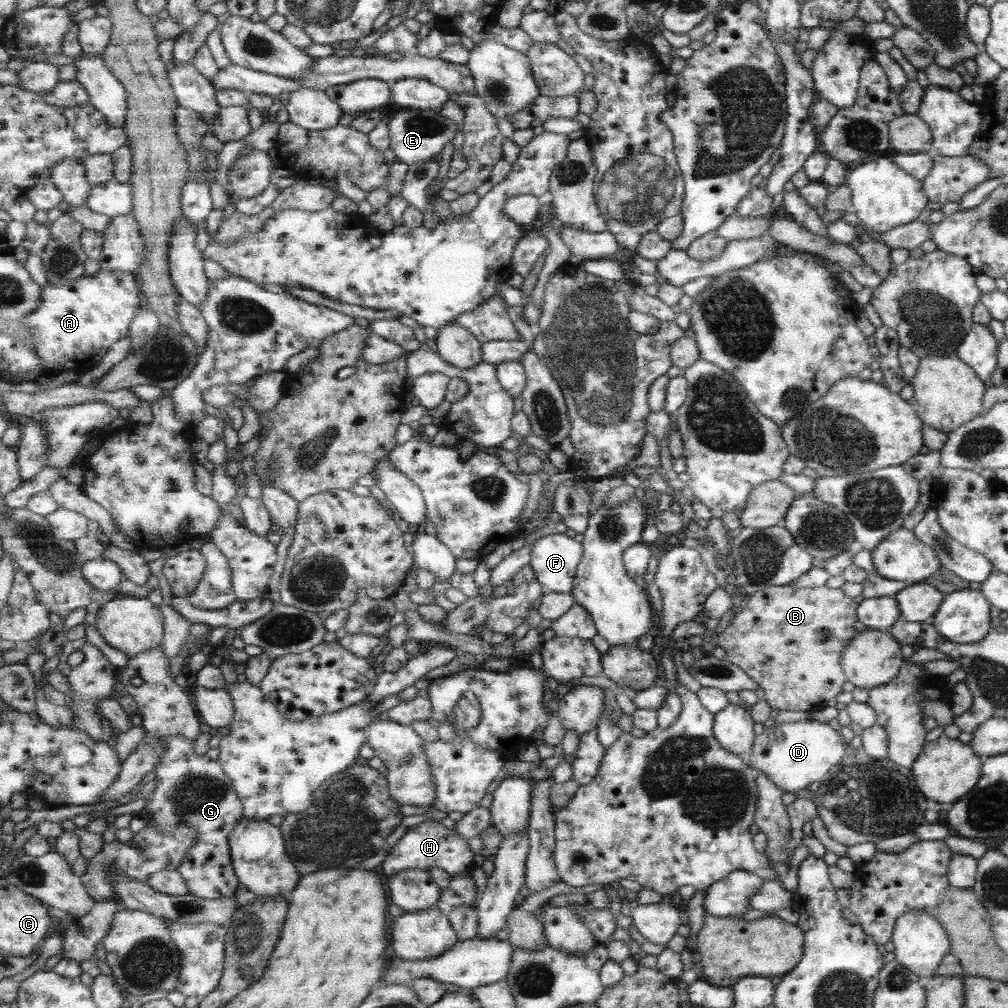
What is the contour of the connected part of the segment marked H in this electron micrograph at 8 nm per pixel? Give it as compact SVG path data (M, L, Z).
M427 820L407 828L406 833L396 842L381 863L381 870L388 877L397 876L405 870L425 870L441 868L451 877L469 874L475 869L475 852L469 848L467 839L456 829L449 830L439 821Z

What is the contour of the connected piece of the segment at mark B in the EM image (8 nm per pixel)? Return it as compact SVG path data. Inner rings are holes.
M790 584L764 586L746 596L743 608L734 614L722 632L712 636L706 644L708 648L723 648L724 658L743 670L763 690L764 701L770 708L811 712L823 707L827 700L838 698L842 692L841 686L846 678L839 664L840 652L857 632L853 628L857 605L840 589L825 585L809 588Z

